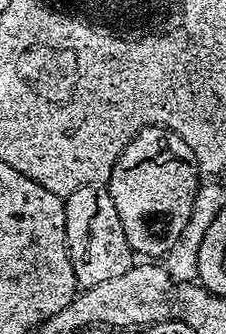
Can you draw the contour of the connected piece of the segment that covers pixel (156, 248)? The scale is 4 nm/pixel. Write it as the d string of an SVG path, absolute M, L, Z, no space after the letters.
M150 125L140 130L134 138L122 148L122 154L110 168L108 188L112 203L116 205L116 215L120 217L120 227L124 229L124 239L128 239L135 254L146 259L161 258L176 243L188 219L194 199L198 196L200 174L194 164L194 152L176 135L176 131L165 129L163 125Z

